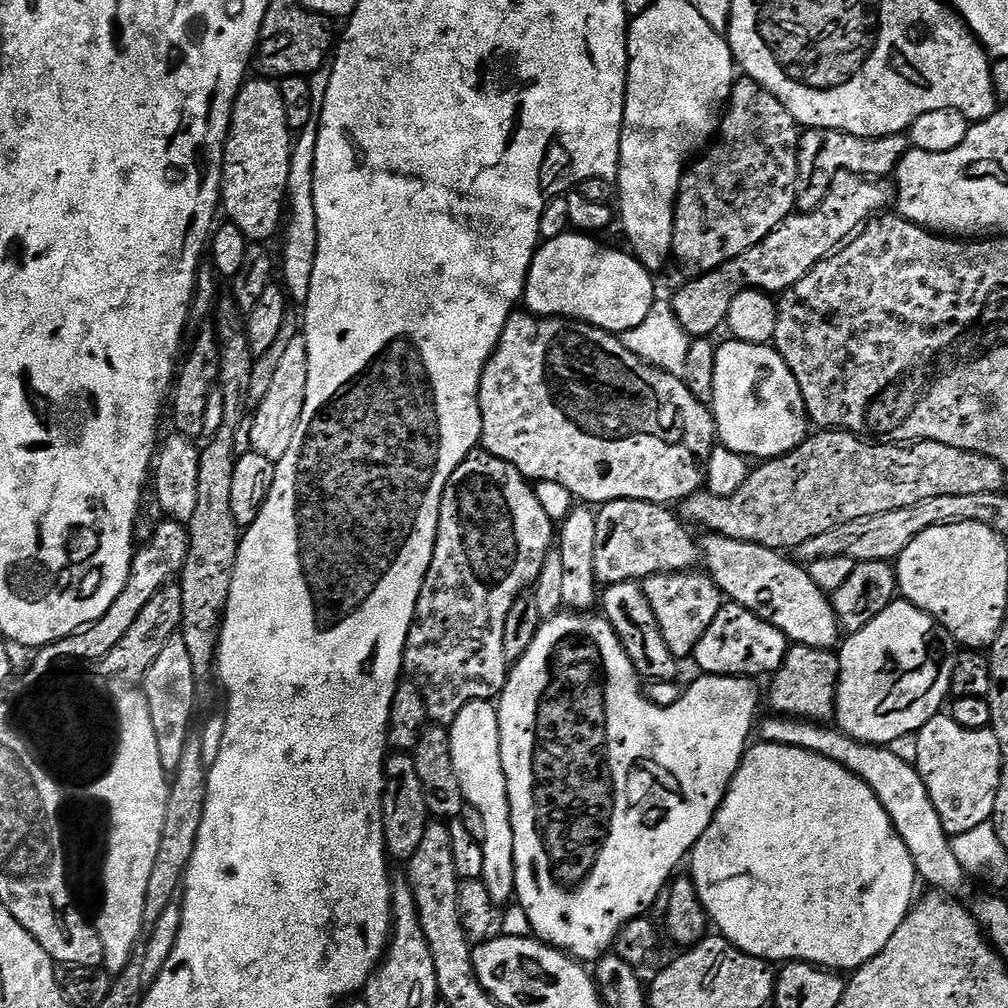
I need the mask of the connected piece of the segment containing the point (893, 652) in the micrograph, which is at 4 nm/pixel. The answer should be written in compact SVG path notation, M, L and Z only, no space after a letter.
M897 598L893 600L890 606L886 606L886 610L882 610L882 614L878 614L878 618L874 618L874 622L862 626L862 630L851 633L851 635L839 645L838 655L840 658L840 681L838 682L838 690L836 691L835 723L841 732L844 732L850 738L860 741L861 744L889 746L896 738L901 738L902 735L919 732L922 726L926 726L926 722L930 722L930 718L934 718L941 709L943 709L940 707L943 706L944 699L946 699L946 704L950 696L951 675L954 674L958 645L948 631L936 623L933 616L928 616L920 608L915 608L908 600Z

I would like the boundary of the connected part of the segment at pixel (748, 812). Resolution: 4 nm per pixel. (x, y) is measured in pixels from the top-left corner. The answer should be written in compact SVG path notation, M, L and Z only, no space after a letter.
M756 742L744 754L744 761L734 774L728 793L714 814L710 826L698 838L698 842L690 853L692 872L690 878L695 882L698 896L702 902L709 921L715 931L736 948L741 948L748 956L757 956L769 962L803 962L815 964L829 970L855 970L870 962L884 949L886 942L894 938L898 926L907 918L914 907L912 895L916 892L918 877L916 867L910 858L910 850L902 842L902 838L894 830L892 819L878 802L878 798L850 770L846 770L838 762L830 762L830 758L822 758L813 752L807 752L794 746L778 746Z

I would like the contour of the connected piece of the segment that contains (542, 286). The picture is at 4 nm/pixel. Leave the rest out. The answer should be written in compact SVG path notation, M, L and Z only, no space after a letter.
M569 230L561 234L558 238L543 241L536 249L536 253L532 259L532 265L528 271L528 280L524 284L523 307L534 316L562 316L570 320L582 320L585 324L593 324L613 334L623 334L626 330L632 330L636 326L641 325L646 319L646 314L650 313L652 304L658 299L656 288L652 285L652 280L654 280L653 273L649 272L647 268L643 268L639 260L632 255L631 251L623 250L624 252L619 252L618 249L607 248L606 245L599 244L596 240L599 239L595 235Z

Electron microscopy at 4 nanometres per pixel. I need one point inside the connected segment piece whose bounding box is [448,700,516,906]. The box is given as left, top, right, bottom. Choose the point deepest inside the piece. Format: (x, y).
(474, 736)

